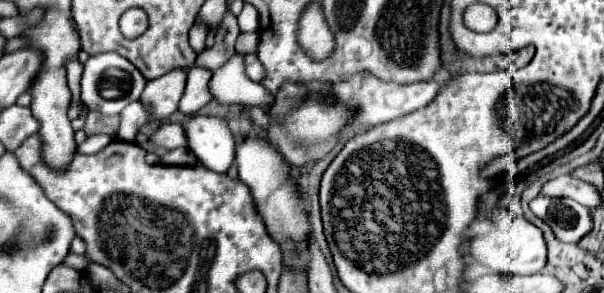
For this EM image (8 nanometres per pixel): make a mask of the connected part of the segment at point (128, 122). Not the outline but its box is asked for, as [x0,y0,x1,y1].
[120,101,148,141]

